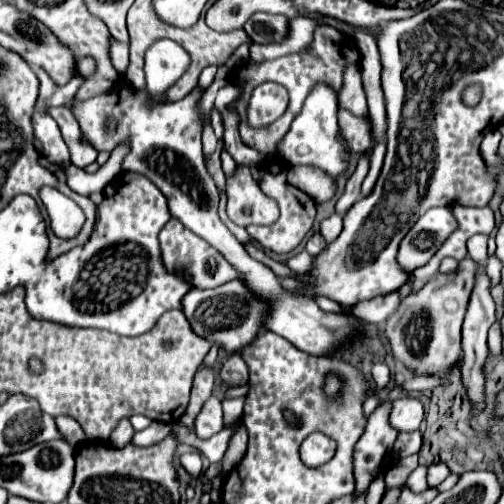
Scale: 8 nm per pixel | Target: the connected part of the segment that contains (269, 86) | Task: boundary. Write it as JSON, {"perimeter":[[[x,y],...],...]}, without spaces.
{"perimeter":[[[264,82],[254,88],[246,116],[248,118],[280,118],[288,106],[288,92],[276,82]]]}

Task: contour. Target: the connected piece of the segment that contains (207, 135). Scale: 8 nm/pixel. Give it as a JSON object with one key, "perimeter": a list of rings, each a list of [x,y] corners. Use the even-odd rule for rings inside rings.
{"perimeter":[[[207,124],[206,126],[204,126],[201,140],[203,154],[205,157],[208,157],[216,151],[218,147],[218,140],[215,136],[211,124]]]}

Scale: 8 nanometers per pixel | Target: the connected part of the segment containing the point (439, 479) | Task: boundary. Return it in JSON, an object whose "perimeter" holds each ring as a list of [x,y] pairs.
{"perimeter":[[[434,464],[428,468],[428,486],[442,484],[450,474],[450,468],[446,464]]]}

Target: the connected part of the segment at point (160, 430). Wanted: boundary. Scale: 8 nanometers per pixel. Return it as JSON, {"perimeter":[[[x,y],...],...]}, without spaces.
{"perimeter":[[[152,422],[146,430],[136,432],[132,442],[138,446],[150,446],[150,444],[158,444],[164,436],[170,434],[170,426],[164,422]]]}

